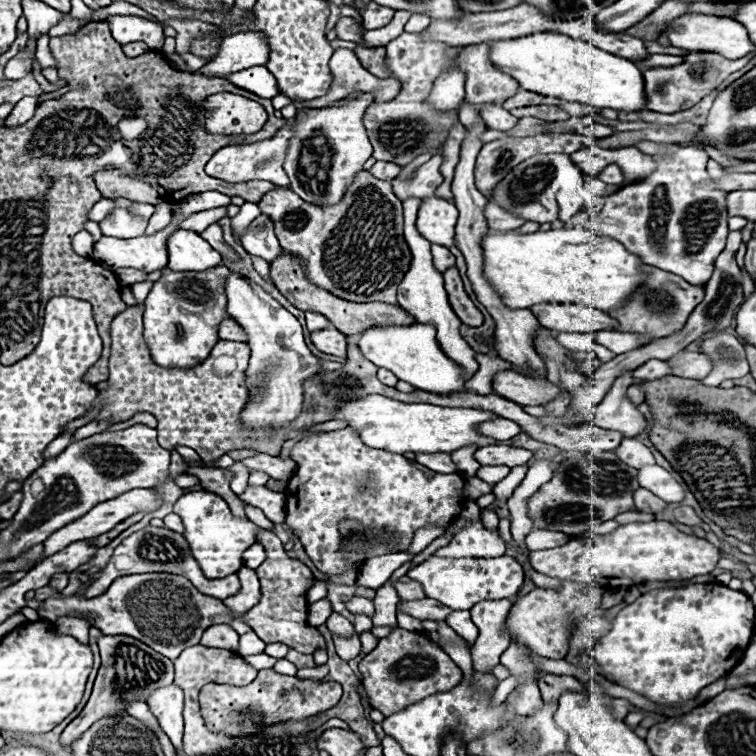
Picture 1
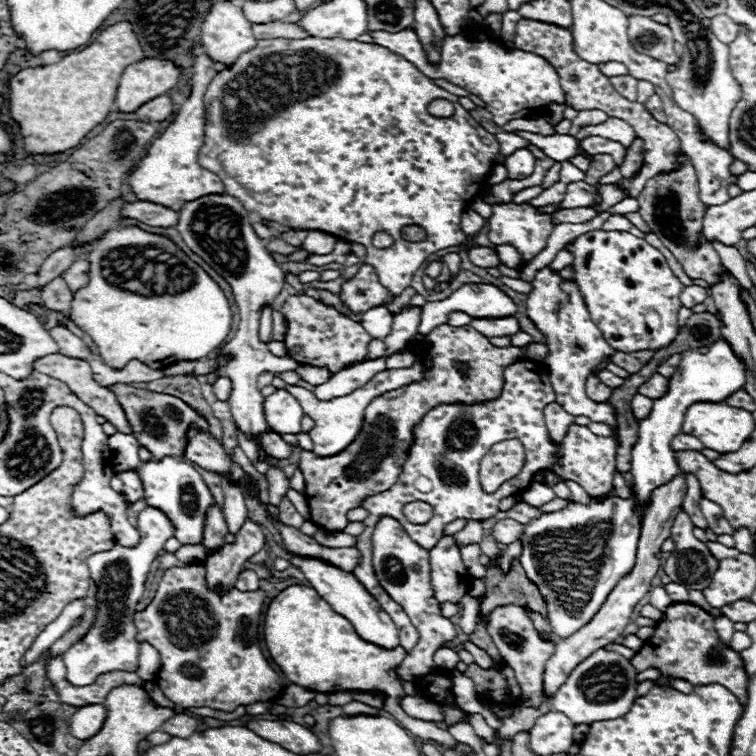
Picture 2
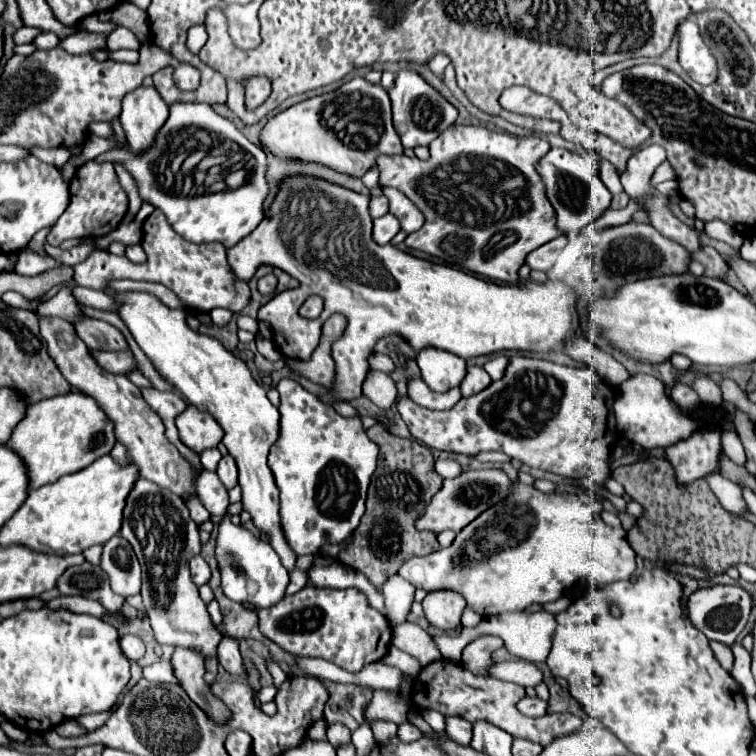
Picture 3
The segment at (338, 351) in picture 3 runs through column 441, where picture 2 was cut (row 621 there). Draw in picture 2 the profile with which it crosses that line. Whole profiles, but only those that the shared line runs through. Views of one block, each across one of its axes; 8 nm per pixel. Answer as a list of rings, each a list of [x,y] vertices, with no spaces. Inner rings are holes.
[[[294,584],[294,586],[288,586],[286,590],[282,590],[268,606],[266,610],[266,616],[264,616],[264,642],[268,646],[268,652],[272,656],[272,660],[280,666],[280,670],[284,672],[284,676],[292,682],[292,684],[298,684],[298,686],[304,686],[308,690],[314,690],[314,692],[324,692],[324,694],[330,694],[330,692],[338,692],[338,690],[356,690],[356,692],[372,692],[372,694],[382,694],[384,696],[384,710],[394,714],[394,718],[406,728],[410,730],[414,736],[418,738],[424,738],[424,740],[434,740],[436,744],[444,746],[444,748],[456,748],[458,742],[446,732],[446,730],[440,730],[436,724],[432,722],[424,722],[424,720],[416,720],[416,718],[410,718],[402,706],[400,706],[400,700],[404,696],[408,696],[404,692],[404,680],[400,680],[396,676],[396,668],[398,664],[406,658],[406,650],[402,646],[394,648],[394,650],[386,650],[386,648],[380,648],[372,642],[366,642],[362,640],[354,626],[340,614],[336,614],[328,602],[324,602],[314,588],[310,586],[302,586],[302,584]]]

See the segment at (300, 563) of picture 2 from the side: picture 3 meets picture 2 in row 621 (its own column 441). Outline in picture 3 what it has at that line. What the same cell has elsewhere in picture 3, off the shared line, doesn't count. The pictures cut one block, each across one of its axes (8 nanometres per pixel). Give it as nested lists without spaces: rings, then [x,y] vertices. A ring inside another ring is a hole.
[[[422,348],[416,356],[422,380],[436,392],[446,392],[466,376],[466,360],[438,348]]]

